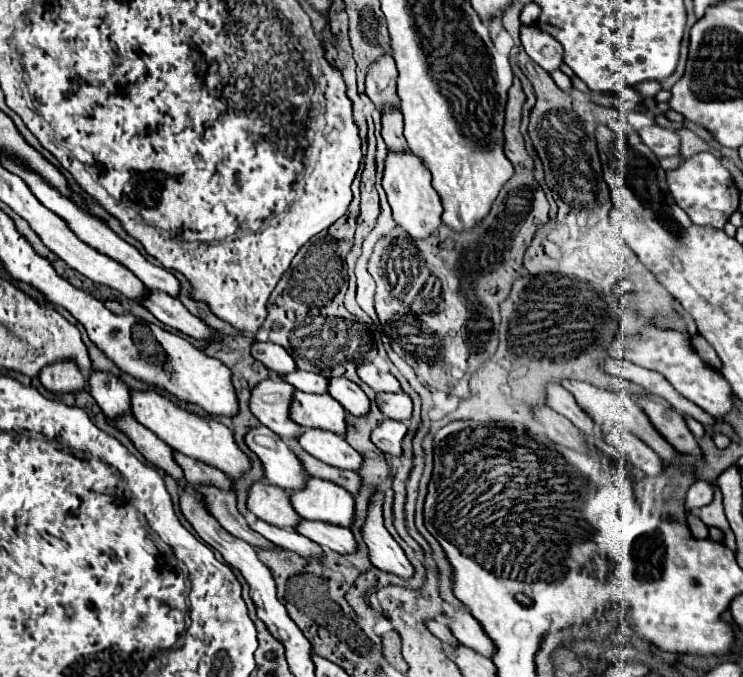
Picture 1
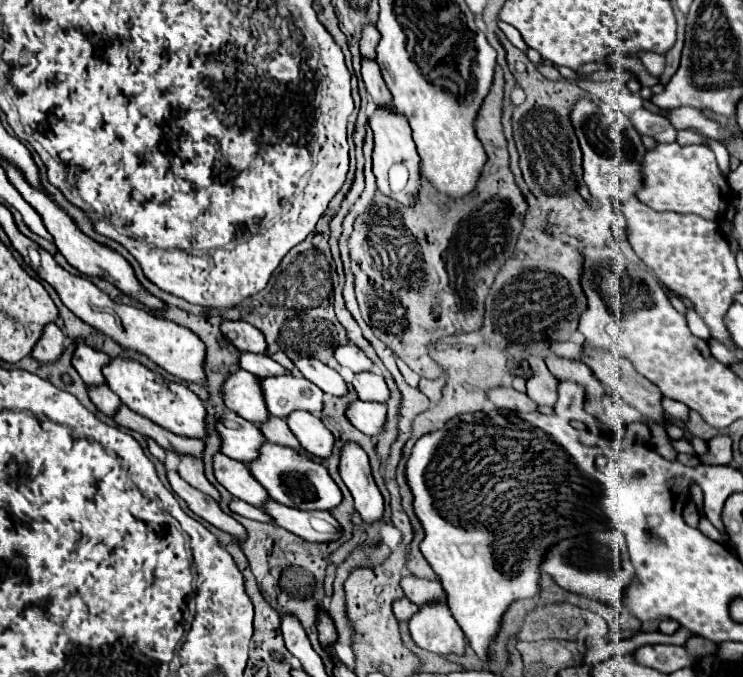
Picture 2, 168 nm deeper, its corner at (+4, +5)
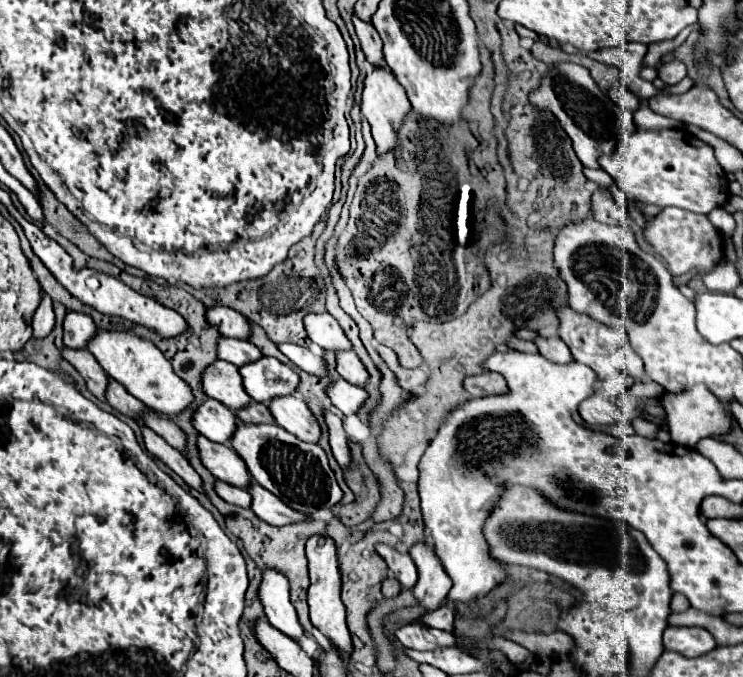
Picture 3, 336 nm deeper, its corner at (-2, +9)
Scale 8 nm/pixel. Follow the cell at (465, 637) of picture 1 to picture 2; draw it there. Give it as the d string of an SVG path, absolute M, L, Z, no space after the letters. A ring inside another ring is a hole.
M406 573L400 581L402 585L402 591L404 595L416 603L416 605L424 605L424 603L432 603L432 601L444 601L446 595L444 595L444 589L438 581L428 581L428 579L420 579L416 575L410 575Z

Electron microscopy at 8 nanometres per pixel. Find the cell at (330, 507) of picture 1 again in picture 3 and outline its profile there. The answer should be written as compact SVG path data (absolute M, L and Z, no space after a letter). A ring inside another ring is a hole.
M238 423L232 447L246 461L256 483L266 487L270 493L276 493L276 497L282 497L286 505L300 513L314 513L320 507L332 507L344 497L324 449L320 445L300 441L278 425Z

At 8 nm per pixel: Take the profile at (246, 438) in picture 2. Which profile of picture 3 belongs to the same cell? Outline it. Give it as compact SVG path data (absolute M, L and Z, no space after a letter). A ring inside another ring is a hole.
M208 399L194 413L194 427L200 435L208 437L214 443L230 443L240 419L226 405L216 399Z

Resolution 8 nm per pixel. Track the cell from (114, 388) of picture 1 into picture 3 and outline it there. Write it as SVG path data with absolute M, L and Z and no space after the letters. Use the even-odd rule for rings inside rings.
M68 311L66 319L64 319L64 345L68 349L88 349L88 343L94 339L94 335L96 335L96 325L88 315Z

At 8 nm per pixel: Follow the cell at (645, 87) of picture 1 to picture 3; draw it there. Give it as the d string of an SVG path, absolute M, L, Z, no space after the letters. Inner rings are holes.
M626 43L622 47L592 51L592 53L588 53L588 57L598 63L604 63L604 65L614 65L626 75L638 75L646 51L648 51L648 47L644 43Z

